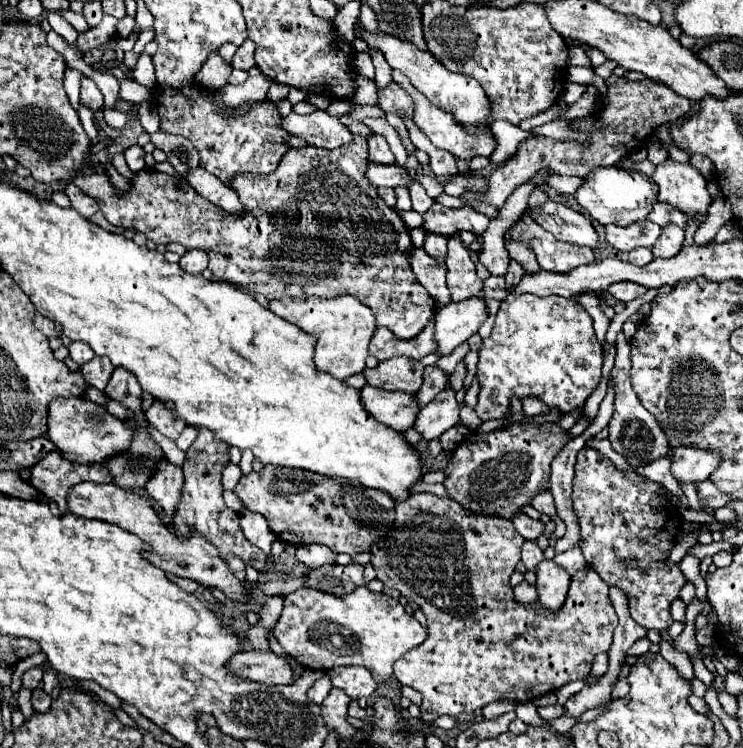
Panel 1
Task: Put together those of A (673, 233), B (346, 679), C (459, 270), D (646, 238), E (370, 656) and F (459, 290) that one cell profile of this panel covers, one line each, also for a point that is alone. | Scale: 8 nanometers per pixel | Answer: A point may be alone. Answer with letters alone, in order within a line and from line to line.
A
B
C F
D
E

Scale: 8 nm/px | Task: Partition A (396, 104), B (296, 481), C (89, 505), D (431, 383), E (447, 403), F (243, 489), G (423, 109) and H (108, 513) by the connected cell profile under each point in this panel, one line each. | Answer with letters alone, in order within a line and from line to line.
A
B F
C H
D
E
G

